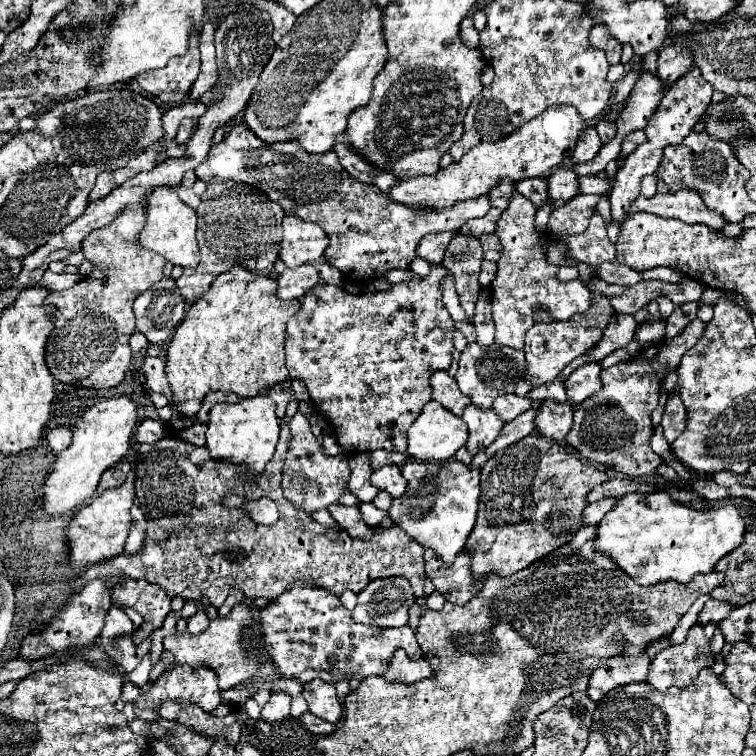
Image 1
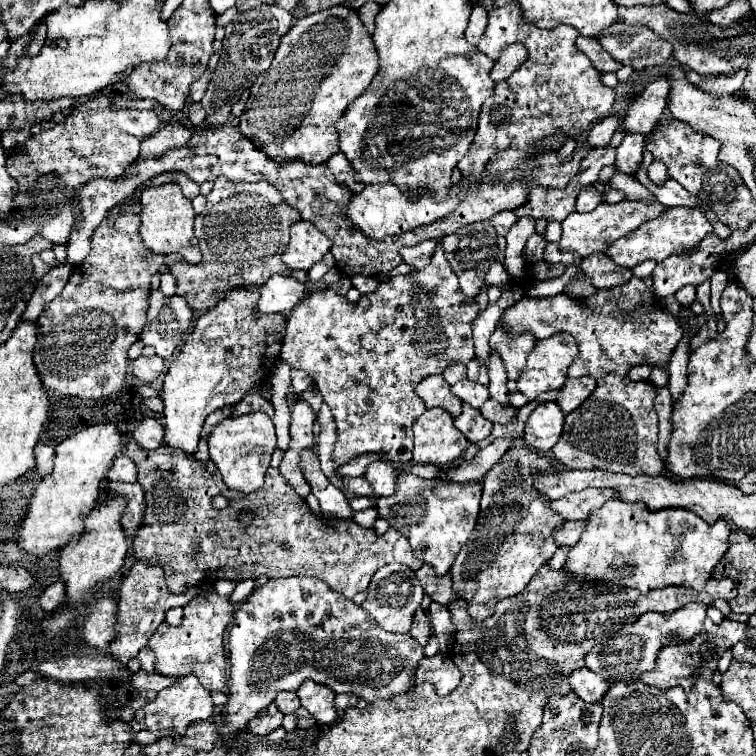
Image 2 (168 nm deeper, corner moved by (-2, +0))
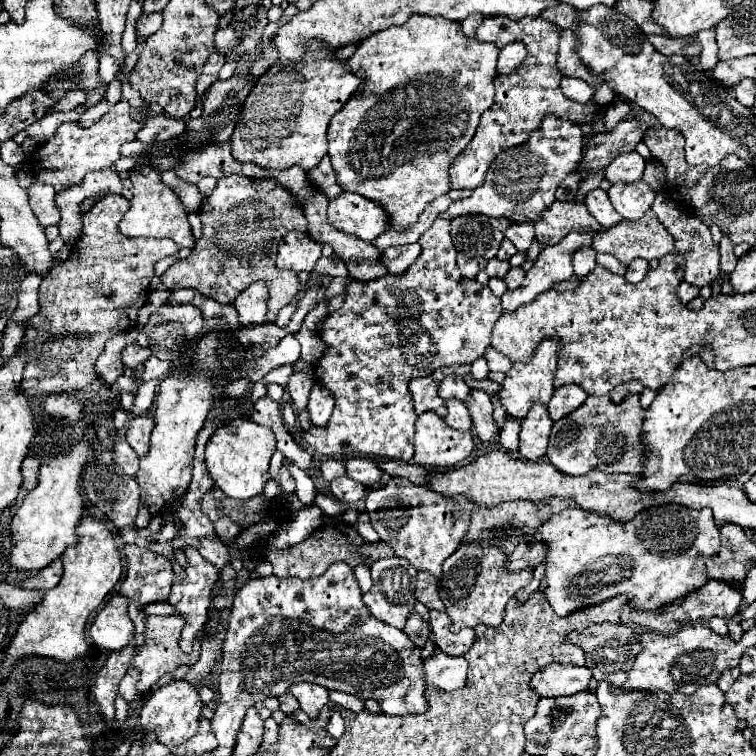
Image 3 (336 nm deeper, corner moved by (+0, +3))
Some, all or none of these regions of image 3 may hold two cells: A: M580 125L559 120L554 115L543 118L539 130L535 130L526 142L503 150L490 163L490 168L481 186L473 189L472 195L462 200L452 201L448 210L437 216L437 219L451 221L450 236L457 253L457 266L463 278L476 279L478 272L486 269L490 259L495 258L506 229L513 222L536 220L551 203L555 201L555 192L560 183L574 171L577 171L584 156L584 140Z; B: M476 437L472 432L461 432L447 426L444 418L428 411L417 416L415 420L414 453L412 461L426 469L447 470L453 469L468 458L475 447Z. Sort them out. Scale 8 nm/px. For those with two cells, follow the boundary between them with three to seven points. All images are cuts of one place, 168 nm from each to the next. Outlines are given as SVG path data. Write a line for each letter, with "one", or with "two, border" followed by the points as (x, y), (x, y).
A: two, border (450, 220), (463, 213), (482, 213), (486, 216), (506, 217), (511, 222)
B: one

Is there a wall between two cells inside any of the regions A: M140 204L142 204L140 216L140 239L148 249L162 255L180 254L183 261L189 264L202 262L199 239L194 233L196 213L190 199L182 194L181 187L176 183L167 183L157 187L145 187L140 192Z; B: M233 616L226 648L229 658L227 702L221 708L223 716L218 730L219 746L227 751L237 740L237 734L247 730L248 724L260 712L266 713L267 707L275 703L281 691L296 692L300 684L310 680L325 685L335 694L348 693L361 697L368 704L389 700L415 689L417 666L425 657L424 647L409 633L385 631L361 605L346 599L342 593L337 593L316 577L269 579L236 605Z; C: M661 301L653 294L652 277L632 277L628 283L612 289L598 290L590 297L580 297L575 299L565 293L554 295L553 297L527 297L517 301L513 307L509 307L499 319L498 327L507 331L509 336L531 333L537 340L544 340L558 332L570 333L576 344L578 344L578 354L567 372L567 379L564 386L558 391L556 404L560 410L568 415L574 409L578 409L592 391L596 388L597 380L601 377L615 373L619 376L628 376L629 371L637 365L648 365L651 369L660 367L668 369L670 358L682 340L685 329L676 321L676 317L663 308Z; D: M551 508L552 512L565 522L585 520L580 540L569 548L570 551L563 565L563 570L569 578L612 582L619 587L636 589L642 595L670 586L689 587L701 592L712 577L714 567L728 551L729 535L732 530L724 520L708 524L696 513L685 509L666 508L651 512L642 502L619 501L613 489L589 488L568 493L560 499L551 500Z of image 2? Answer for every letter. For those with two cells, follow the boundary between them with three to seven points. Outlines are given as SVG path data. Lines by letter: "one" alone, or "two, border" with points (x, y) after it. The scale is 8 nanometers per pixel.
A: one
B: one
C: two, border (567, 378), (588, 375), (597, 379)
D: two, border (616, 498), (606, 500), (598, 508), (595, 508), (585, 520)

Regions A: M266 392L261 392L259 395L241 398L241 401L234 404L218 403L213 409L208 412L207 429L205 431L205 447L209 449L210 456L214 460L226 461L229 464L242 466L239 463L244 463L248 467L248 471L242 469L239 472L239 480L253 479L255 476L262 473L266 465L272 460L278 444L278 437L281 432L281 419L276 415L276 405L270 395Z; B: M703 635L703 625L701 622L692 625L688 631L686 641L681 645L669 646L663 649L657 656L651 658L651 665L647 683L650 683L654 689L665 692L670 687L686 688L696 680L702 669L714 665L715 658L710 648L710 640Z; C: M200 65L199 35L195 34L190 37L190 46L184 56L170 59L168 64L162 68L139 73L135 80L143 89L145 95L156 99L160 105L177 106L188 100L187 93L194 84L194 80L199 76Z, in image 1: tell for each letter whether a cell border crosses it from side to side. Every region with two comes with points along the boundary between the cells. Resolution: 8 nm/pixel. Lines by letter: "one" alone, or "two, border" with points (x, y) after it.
A: one
B: one
C: one

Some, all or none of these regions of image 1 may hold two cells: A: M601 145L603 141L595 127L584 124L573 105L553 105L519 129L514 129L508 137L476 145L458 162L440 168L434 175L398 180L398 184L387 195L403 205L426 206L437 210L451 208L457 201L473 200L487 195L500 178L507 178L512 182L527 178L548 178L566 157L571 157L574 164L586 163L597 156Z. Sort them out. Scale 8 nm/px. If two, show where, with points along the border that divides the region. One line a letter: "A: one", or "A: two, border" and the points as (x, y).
A: two, border (588, 125), (576, 141), (571, 156)

